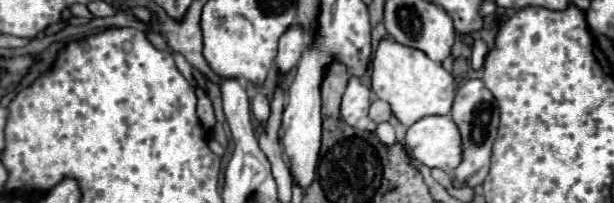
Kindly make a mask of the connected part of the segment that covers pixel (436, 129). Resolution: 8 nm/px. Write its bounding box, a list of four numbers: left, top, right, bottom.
[404,116,462,170]

